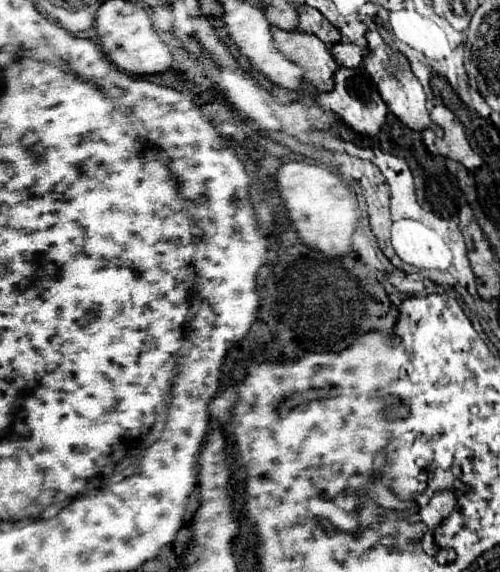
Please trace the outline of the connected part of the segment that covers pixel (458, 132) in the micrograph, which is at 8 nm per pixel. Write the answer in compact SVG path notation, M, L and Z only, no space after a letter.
M436 105L430 113L432 121L436 125L440 125L444 129L444 137L438 139L434 135L434 131L426 129L424 131L424 143L428 147L428 151L432 155L442 155L442 157L448 157L452 161L458 161L462 163L468 171L478 171L480 165L482 165L482 159L480 155L476 155L466 139L466 133L464 133L464 127L462 123L454 117L454 113L444 107L444 105Z

